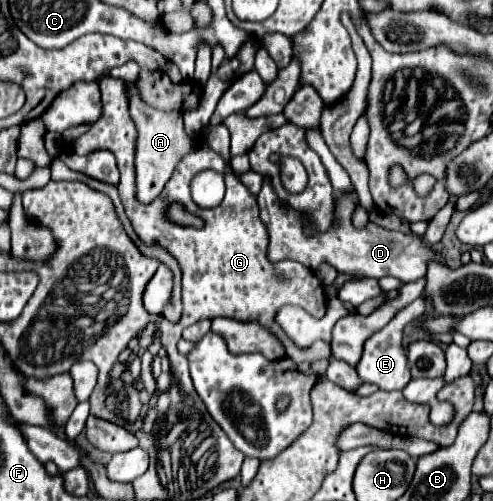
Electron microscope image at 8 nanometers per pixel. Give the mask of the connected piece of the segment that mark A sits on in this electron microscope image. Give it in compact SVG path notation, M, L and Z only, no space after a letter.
M128 61L122 67L114 67L110 71L112 77L120 77L126 81L128 85L128 95L130 95L130 115L132 121L136 123L136 131L138 131L138 139L136 139L136 195L140 203L150 203L154 201L166 181L172 177L176 165L180 163L180 159L184 155L188 155L192 149L196 149L196 141L192 141L192 137L188 137L184 133L182 127L182 113L162 113L156 109L150 109L140 97L138 91L134 89L134 81L138 77L138 63L136 61Z

